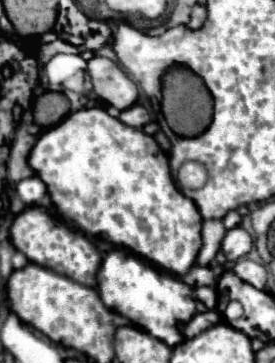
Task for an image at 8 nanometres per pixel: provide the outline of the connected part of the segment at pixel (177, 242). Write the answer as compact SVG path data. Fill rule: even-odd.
M80 109L38 139L28 163L46 183L58 213L66 221L72 221L80 231L104 235L110 243L122 245L176 275L184 275L194 265L202 245L202 215L198 213L196 203L176 189L168 167L168 155L158 147L154 137L140 129L126 127L120 119L108 115L106 109Z

